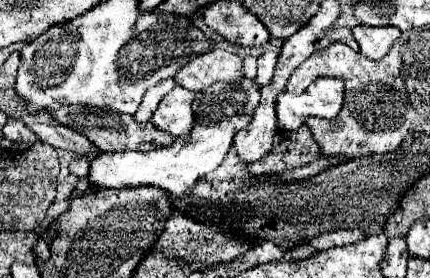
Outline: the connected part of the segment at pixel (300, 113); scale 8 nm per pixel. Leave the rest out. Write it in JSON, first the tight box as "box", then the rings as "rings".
{"box":[277,77,345,131],"rings":[[[335,77],[315,79],[301,95],[281,93],[277,97],[277,121],[285,131],[295,131],[307,117],[335,119],[343,105],[345,83]]]}

